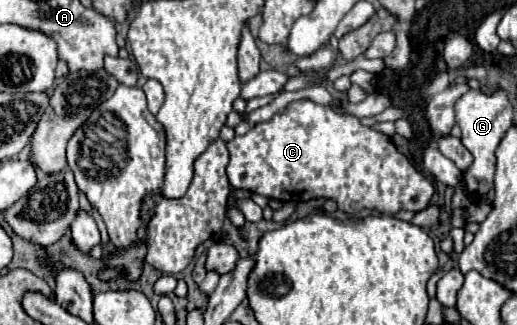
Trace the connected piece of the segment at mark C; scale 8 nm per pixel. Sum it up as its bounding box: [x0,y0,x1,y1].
[226,101,434,215]

